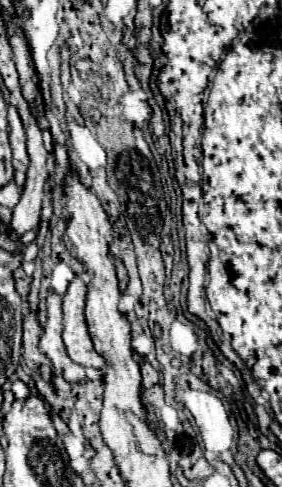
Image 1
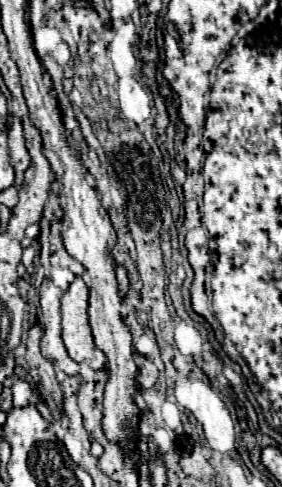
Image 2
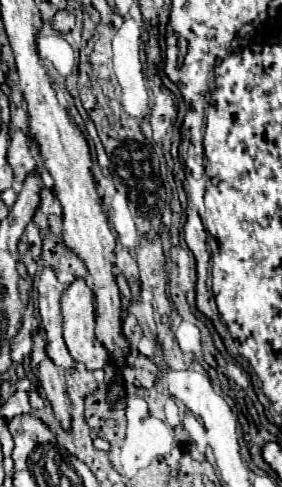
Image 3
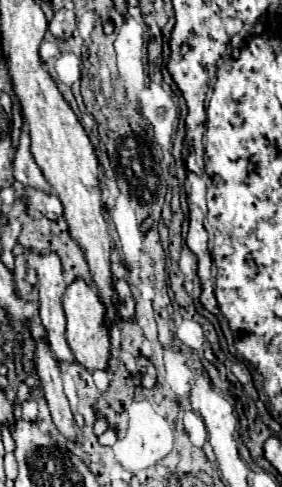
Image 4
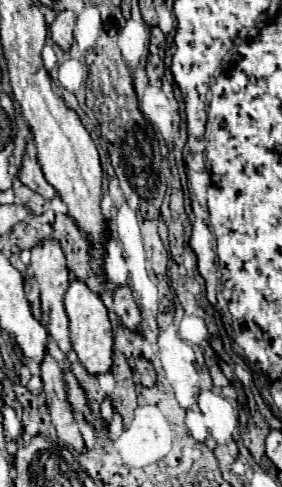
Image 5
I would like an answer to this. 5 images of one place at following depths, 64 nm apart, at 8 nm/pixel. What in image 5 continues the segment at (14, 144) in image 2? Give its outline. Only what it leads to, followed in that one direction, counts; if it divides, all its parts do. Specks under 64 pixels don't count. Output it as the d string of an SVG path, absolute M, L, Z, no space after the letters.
M28 140L24 162L22 162L22 170L20 170L18 178L22 180L22 184L26 184L34 192L42 194L46 200L52 200L54 196L58 196L56 190L46 182L46 178L42 174L42 168L40 168L38 158L36 158L36 144L32 140Z

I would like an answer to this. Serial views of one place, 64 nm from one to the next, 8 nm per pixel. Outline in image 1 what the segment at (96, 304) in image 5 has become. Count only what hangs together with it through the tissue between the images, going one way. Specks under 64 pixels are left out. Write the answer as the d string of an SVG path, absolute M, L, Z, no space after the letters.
M74 278L68 286L68 292L64 294L62 300L62 310L64 310L64 344L68 350L68 356L80 364L80 366L92 366L92 368L102 368L106 362L104 358L94 350L86 320L84 320L84 306L86 306L86 284L82 278Z

